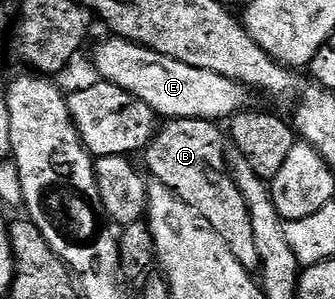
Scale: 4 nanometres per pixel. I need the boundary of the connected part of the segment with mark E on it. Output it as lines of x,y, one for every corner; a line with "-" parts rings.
116,36
110,39
93,56
98,77
131,92
162,119
202,118
216,123
219,118
228,120
234,114
240,114
250,105
250,91
235,80
224,78
215,72
207,72
203,68
191,68
191,64
183,64
171,56
163,56
135,42

